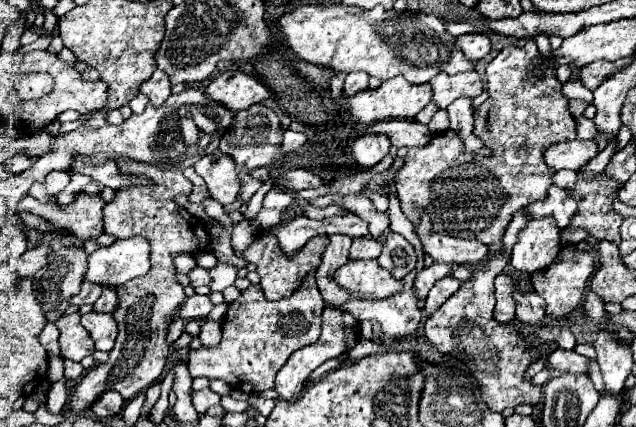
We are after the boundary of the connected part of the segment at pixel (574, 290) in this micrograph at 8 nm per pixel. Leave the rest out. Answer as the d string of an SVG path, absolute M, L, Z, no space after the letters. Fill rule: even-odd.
M564 246L560 256L562 256L560 262L550 264L548 268L536 272L532 277L534 290L546 300L548 316L554 316L554 318L566 316L570 310L574 310L582 302L586 282L594 272L594 254L590 252L572 252L570 246Z

